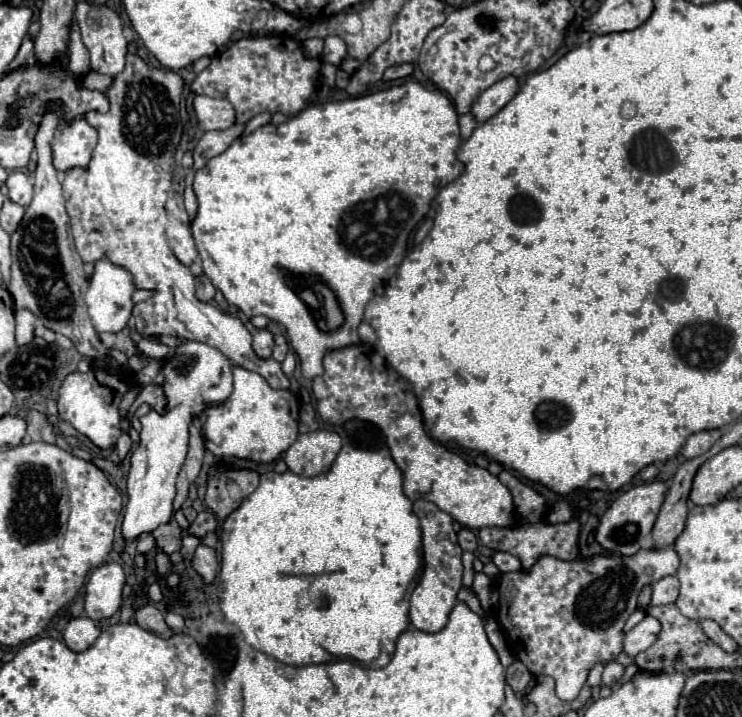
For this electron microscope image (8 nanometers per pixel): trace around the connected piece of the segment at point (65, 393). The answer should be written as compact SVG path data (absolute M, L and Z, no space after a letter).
M90 369L88 373L70 373L64 379L64 385L60 387L58 397L58 413L60 419L72 423L74 429L78 429L82 435L90 437L94 445L100 449L108 449L116 443L118 435L122 431L128 431L128 419L122 421L118 415L118 405L124 393L134 385L134 381L128 381L120 375L106 373L102 369Z

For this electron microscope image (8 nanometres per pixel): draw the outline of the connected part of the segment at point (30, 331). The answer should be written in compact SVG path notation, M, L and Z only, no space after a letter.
M14 309L16 319L16 343L28 345L34 341L34 329L36 329L36 317L32 311L26 309Z

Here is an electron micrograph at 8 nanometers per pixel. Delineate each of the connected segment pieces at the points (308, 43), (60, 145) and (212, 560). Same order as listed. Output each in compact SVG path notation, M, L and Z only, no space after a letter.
M306 39L302 43L302 51L308 59L318 59L322 55L322 49L324 49L324 41L322 39Z
M74 119L70 125L64 125L52 143L54 169L60 173L74 167L86 169L96 143L98 133L94 127L90 127L90 123L86 123L86 119Z
M200 545L196 549L196 553L194 553L192 567L204 579L204 583L210 585L216 579L216 573L218 573L218 557L216 557L216 551L210 549L210 547Z

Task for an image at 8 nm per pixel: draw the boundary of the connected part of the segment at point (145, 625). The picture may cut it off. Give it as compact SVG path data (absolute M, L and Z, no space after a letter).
M144 605L144 607L140 607L140 609L136 611L136 623L138 623L142 629L146 629L146 631L156 633L158 637L164 637L164 639L166 639L166 635L168 635L168 637L172 635L170 627L164 623L162 611L156 609L154 605Z

